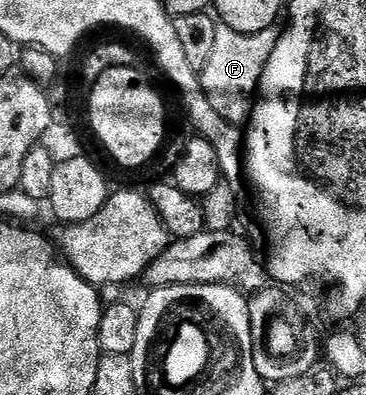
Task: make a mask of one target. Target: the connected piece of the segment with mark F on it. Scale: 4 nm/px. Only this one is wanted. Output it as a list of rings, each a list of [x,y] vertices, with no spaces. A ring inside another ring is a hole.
[[[222,23],[219,24],[216,43],[213,44],[212,54],[205,69],[200,72],[200,79],[206,96],[213,104],[213,109],[230,123],[241,125],[250,118],[252,97],[258,90],[265,65],[276,48],[280,34],[276,26],[261,30],[260,33],[241,34]]]

